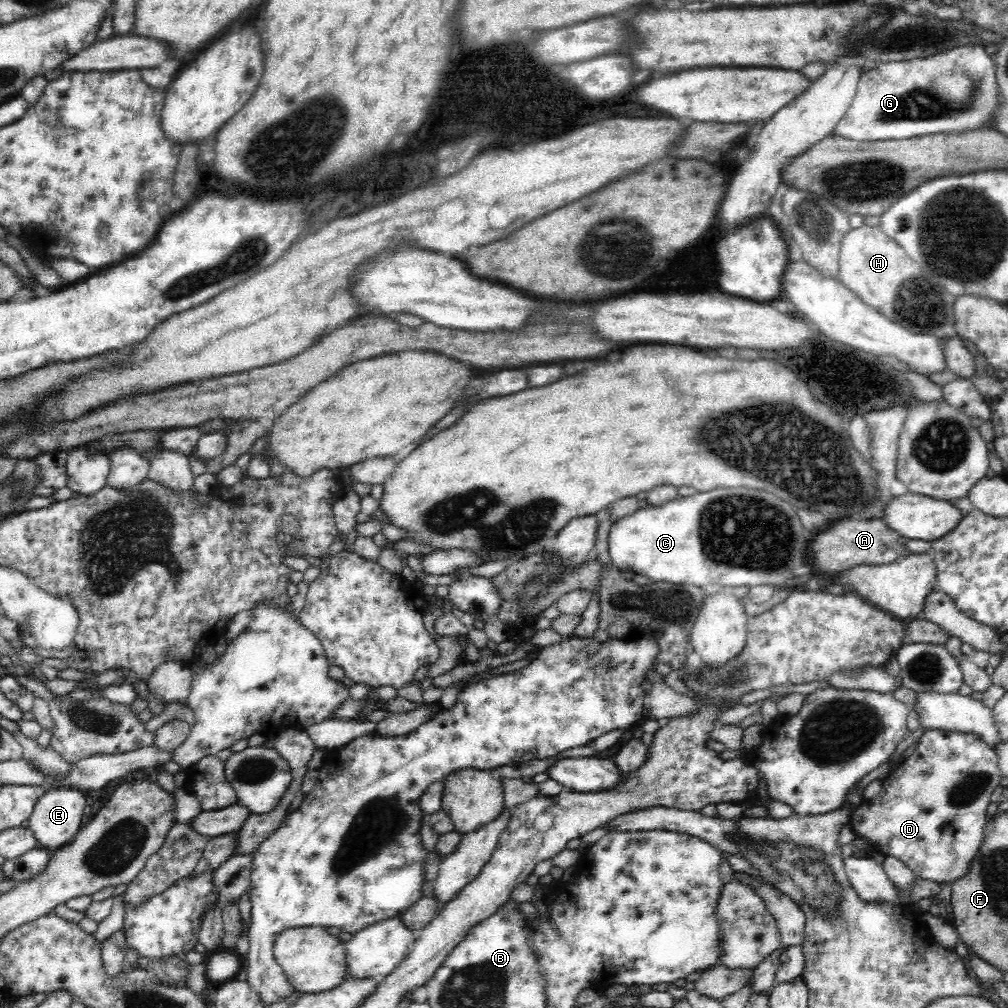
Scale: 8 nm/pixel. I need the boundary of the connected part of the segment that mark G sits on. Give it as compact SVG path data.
M982 45L952 47L928 58L902 62L878 63L858 80L857 91L846 114L832 130L832 135L856 142L897 141L926 134L966 132L988 127L990 114L998 108L998 87L994 61Z

